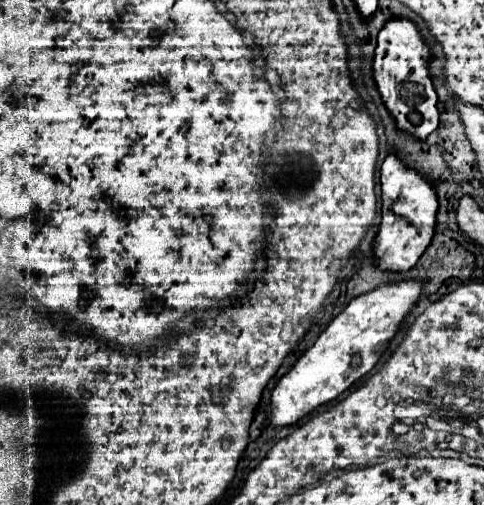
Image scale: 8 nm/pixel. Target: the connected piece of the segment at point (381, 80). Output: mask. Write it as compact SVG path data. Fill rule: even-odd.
M391 18L385 22L377 36L377 48L373 58L375 82L383 96L387 110L395 116L397 126L421 140L425 140L439 126L439 108L437 108L437 92L431 82L429 62L433 60L429 44L421 38L415 22L407 18ZM417 112L421 116L419 126L409 120L409 114Z

